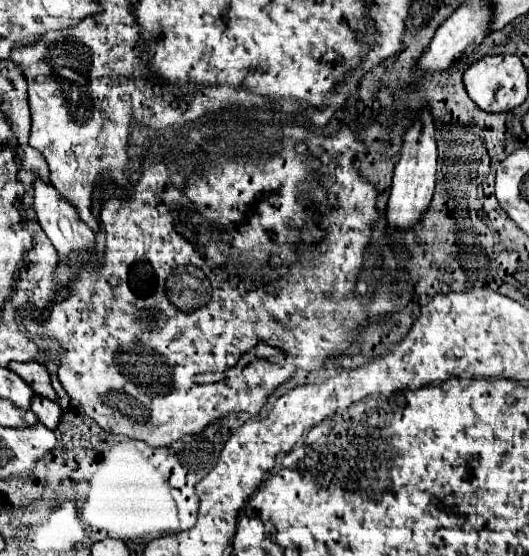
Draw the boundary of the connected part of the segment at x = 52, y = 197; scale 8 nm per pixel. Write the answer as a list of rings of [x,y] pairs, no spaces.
[[[39,178],[35,180],[35,210],[43,232],[61,260],[67,260],[69,254],[79,250],[93,250],[95,234],[79,220],[75,208],[71,208],[51,184]]]

